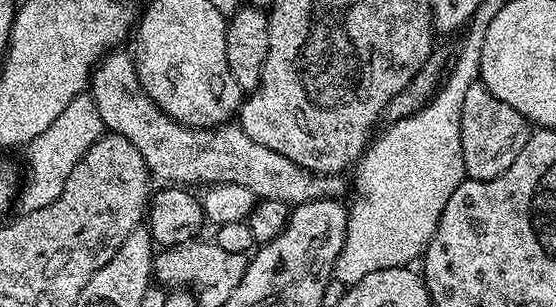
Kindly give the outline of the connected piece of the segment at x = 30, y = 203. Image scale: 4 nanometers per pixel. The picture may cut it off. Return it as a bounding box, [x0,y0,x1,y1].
[20,92,104,211]

